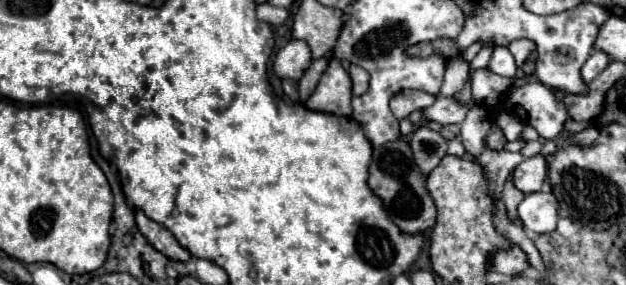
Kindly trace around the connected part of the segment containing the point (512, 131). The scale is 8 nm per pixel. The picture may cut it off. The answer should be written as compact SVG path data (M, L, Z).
M503 111L503 113L499 113L497 121L503 127L503 133L505 133L507 141L517 141L521 137L521 131L525 129L523 121L519 121L519 117L515 117L513 113L505 113Z

